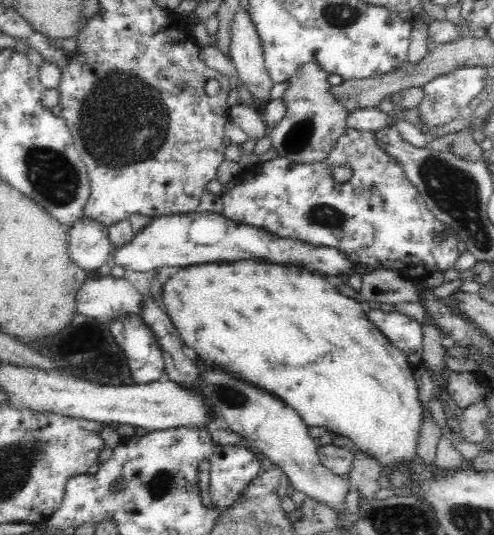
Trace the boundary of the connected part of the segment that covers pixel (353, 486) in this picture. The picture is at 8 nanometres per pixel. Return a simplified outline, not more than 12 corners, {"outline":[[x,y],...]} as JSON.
{"outline":[[356,453],[349,489],[374,499],[382,488],[376,459]]}

